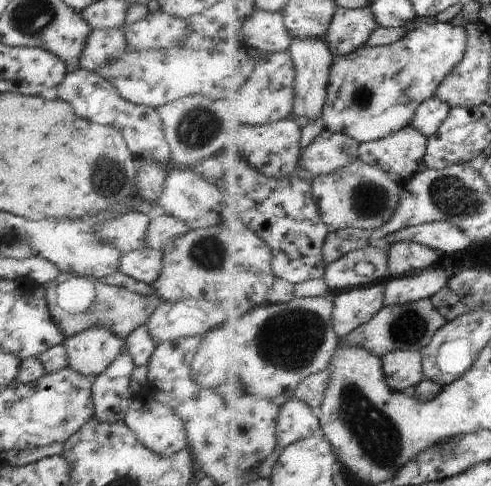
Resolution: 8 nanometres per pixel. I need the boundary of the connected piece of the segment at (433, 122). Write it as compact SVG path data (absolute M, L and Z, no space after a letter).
M433 97L424 102L417 111L415 122L412 124L424 135L431 137L440 131L441 125L452 115L452 105L445 103L441 97Z

